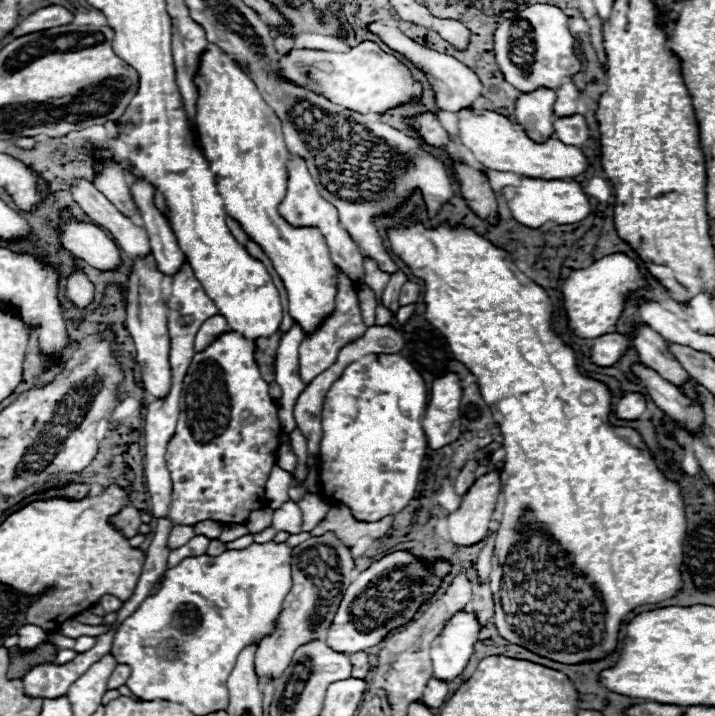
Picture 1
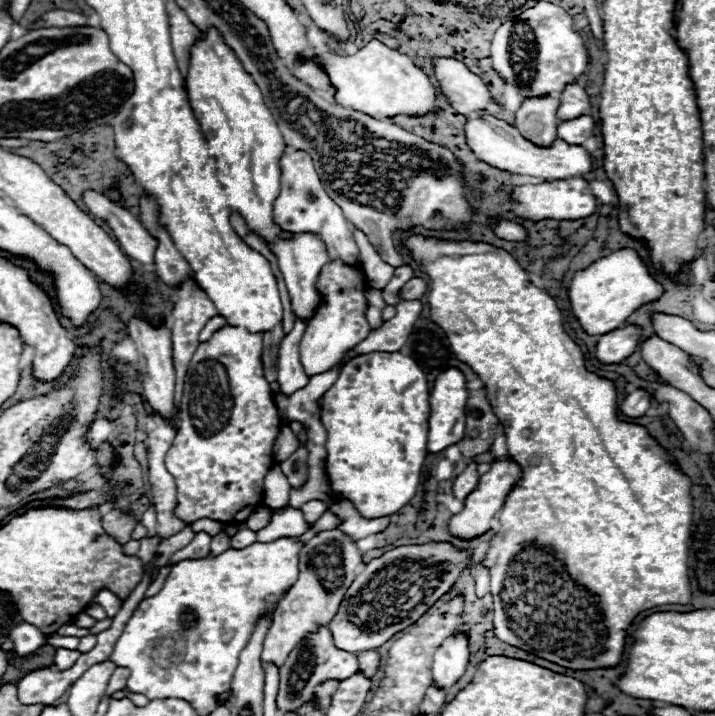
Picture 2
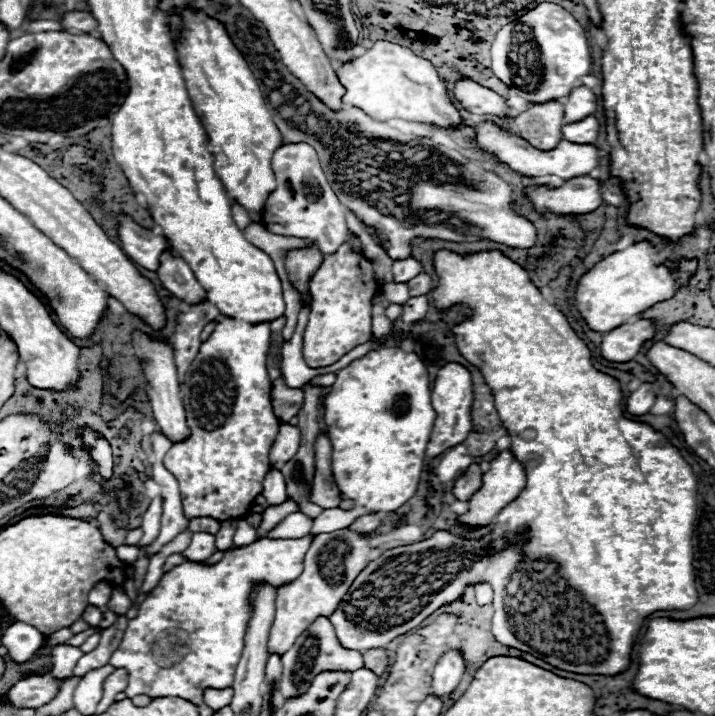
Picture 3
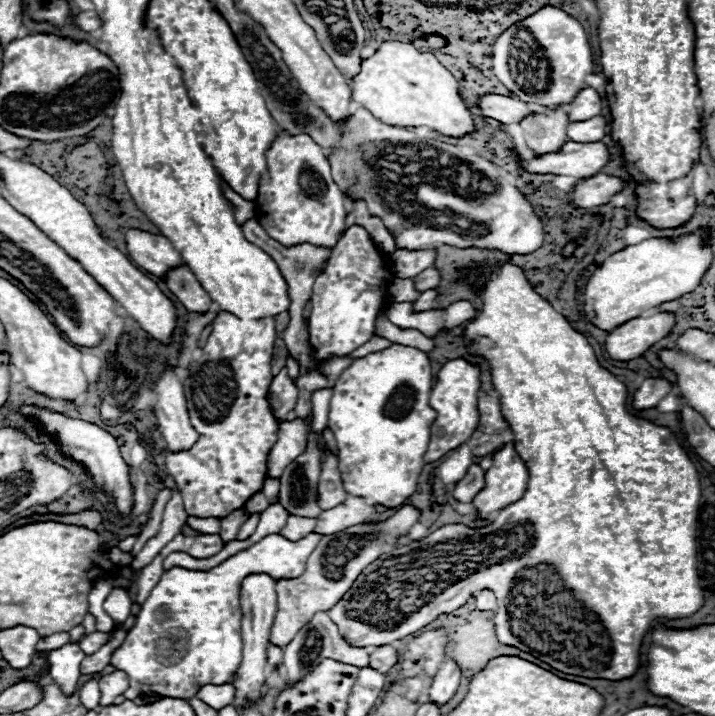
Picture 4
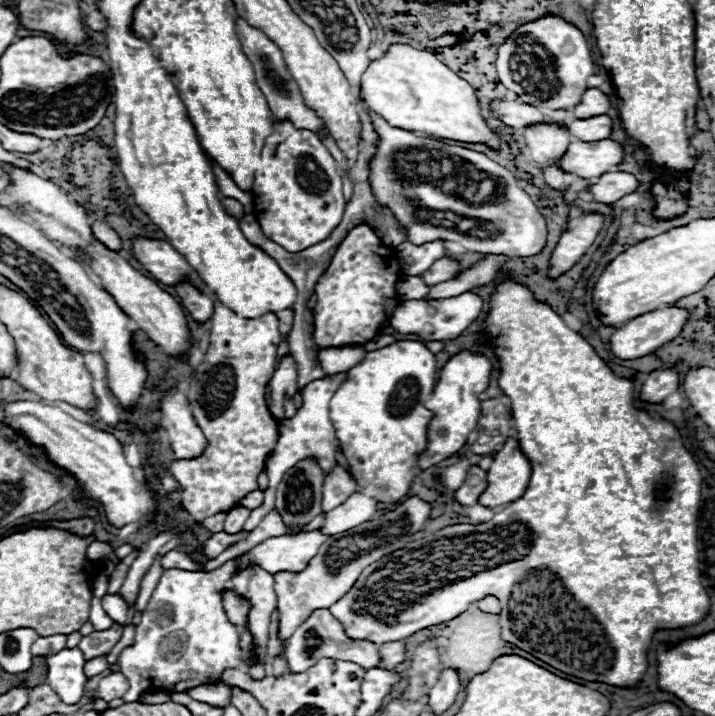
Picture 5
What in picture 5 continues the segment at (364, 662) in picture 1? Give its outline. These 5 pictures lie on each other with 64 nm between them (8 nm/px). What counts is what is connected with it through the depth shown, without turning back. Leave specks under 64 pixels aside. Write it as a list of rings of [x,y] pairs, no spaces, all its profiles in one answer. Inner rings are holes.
[[[386,642],[380,646],[380,654],[382,654],[382,664],[380,668],[394,668],[396,664],[404,662],[406,658],[406,644],[404,642]]]

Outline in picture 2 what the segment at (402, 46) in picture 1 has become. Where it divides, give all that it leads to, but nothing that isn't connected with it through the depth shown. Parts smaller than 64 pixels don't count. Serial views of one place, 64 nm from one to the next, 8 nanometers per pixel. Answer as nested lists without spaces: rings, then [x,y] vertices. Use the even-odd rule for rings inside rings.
[[[454,58],[436,60],[436,80],[442,94],[448,96],[450,104],[460,114],[486,110],[486,106],[494,102],[486,84]]]

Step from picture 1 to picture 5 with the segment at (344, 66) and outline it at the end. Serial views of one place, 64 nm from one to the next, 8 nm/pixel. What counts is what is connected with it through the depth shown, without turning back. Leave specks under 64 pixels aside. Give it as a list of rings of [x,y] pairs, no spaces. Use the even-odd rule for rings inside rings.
[[[392,44],[388,54],[374,60],[362,74],[362,98],[372,112],[384,116],[392,126],[458,142],[480,142],[492,150],[500,148],[500,136],[488,128],[480,114],[476,90],[430,52]]]

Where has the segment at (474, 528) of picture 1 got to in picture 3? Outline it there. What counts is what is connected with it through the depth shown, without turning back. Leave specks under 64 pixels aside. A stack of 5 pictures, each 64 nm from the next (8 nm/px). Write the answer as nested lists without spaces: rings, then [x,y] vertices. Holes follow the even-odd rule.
[[[504,450],[490,462],[482,484],[484,486],[468,502],[470,510],[460,516],[468,526],[492,524],[494,516],[524,490],[526,470],[510,450]]]

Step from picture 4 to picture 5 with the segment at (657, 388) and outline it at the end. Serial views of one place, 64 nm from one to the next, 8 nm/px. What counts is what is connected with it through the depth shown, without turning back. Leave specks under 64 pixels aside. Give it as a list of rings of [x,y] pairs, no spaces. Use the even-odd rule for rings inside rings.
[[[678,366],[658,368],[658,370],[654,370],[654,372],[650,372],[646,376],[644,386],[642,386],[642,400],[646,400],[646,402],[662,402],[672,392],[676,392],[678,386],[680,386]]]

